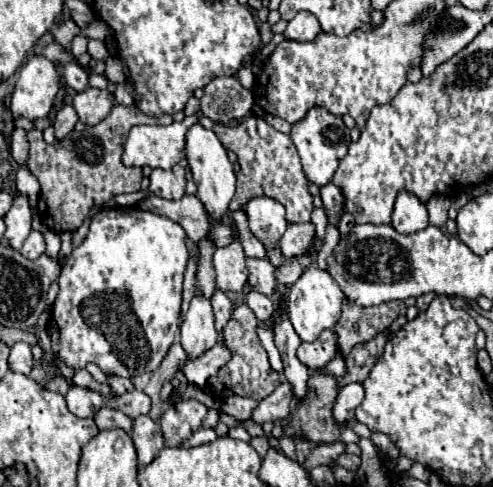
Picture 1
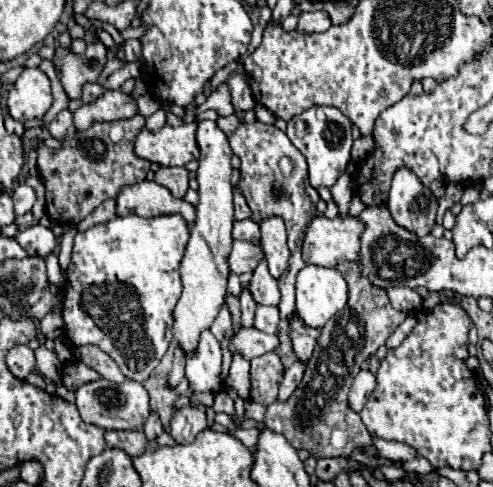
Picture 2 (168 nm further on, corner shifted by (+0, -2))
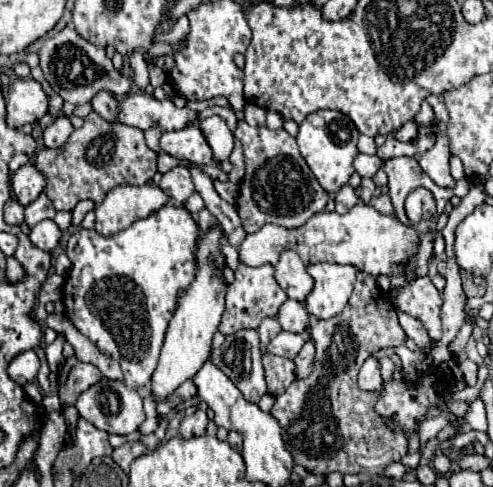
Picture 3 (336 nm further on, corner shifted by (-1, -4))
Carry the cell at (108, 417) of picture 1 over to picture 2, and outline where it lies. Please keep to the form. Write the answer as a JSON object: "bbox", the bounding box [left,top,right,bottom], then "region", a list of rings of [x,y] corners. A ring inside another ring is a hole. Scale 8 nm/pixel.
{"bbox":[106,430,150,458],"region":[[[108,430],[106,432],[106,444],[108,444],[108,448],[120,448],[130,458],[134,458],[134,456],[140,456],[140,454],[146,452],[146,448],[150,446],[150,440],[146,438],[144,432]]]}

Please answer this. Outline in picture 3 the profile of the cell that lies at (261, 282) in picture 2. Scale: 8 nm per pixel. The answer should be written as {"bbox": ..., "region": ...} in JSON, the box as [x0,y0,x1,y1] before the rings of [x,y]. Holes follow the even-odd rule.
{"bbox":[219,264,287,334],"region":[[[263,264],[257,268],[241,266],[235,272],[235,282],[227,284],[227,306],[219,324],[223,334],[235,334],[241,328],[259,328],[261,320],[267,316],[277,316],[281,304],[287,300],[285,290],[281,290],[273,278],[273,266]]]}

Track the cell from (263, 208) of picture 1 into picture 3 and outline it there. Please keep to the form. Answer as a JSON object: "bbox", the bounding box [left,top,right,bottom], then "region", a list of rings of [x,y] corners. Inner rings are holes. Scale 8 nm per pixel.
{"bbox":[275,250,313,302],"region":[[[283,250],[279,262],[275,264],[275,280],[287,292],[289,298],[303,302],[305,294],[313,288],[313,278],[309,278],[305,264],[293,250]]]}

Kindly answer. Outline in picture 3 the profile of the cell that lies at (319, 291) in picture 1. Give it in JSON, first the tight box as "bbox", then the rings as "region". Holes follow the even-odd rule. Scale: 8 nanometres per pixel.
{"bbox":[305,264,357,320],"region":[[[311,264],[307,268],[309,276],[315,280],[309,296],[305,298],[305,308],[317,320],[337,316],[353,292],[353,282],[357,268],[341,264]]]}

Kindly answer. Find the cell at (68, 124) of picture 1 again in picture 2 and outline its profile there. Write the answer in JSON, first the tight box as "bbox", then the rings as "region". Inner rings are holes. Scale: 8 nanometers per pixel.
{"bbox":[48,110,72,140],"region":[[[62,110],[62,112],[48,124],[48,132],[50,132],[50,136],[56,138],[56,140],[62,140],[70,128],[72,128],[72,112],[70,112],[70,110]]]}

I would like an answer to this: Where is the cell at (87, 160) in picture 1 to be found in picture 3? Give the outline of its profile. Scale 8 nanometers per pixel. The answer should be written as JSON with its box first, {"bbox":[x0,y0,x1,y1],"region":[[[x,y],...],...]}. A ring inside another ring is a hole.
{"bbox":[35,112,157,210],"region":[[[89,112],[83,126],[69,136],[67,144],[55,150],[43,148],[35,156],[35,166],[47,178],[45,194],[53,202],[55,210],[73,210],[81,200],[101,204],[107,192],[119,184],[143,186],[151,182],[157,172],[157,152],[145,144],[143,130],[119,122],[111,124],[99,114]]]}

